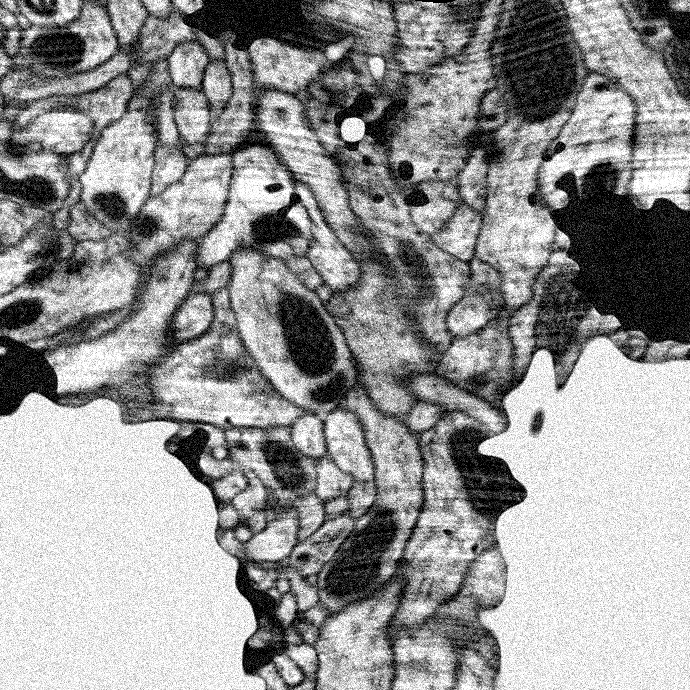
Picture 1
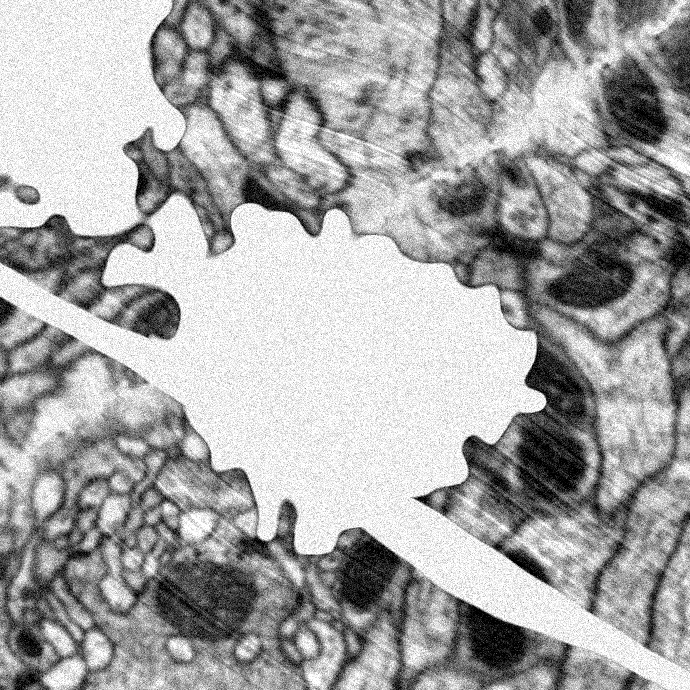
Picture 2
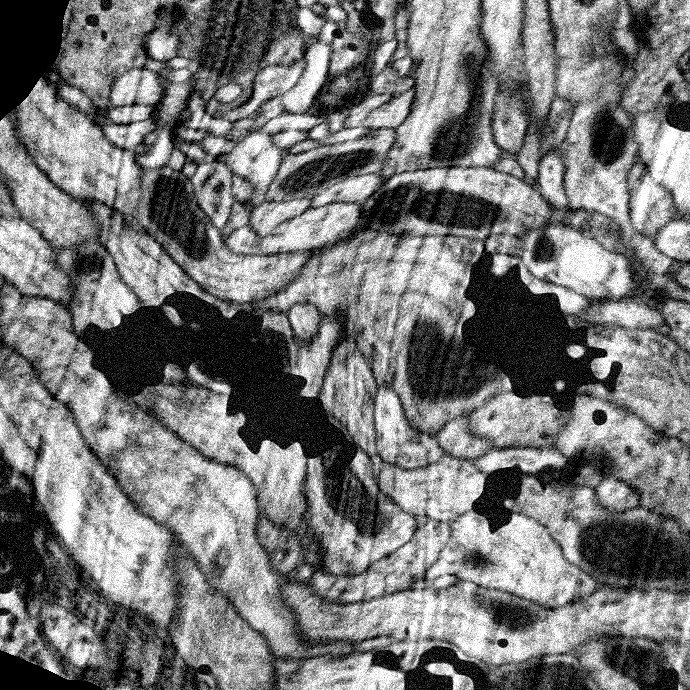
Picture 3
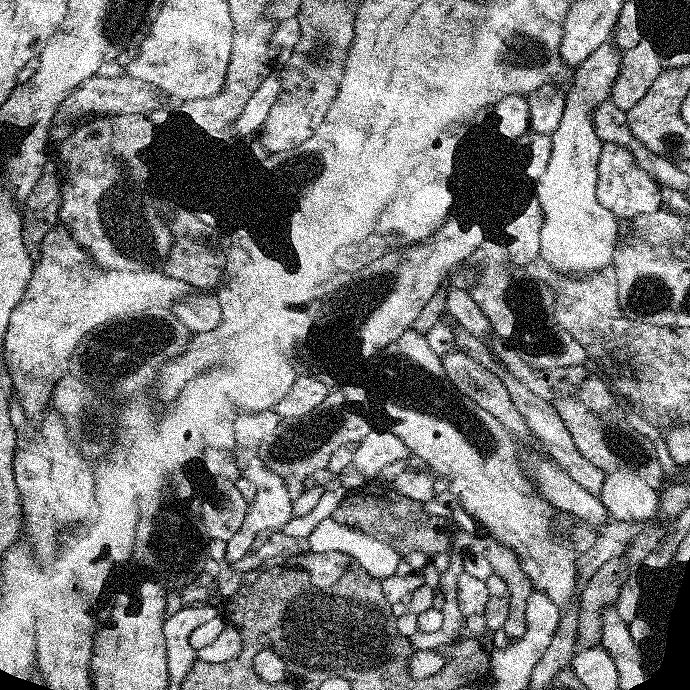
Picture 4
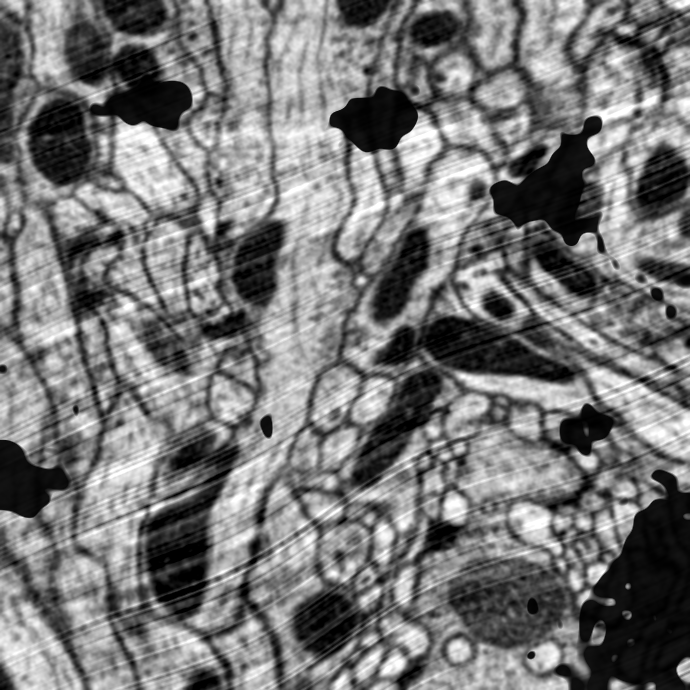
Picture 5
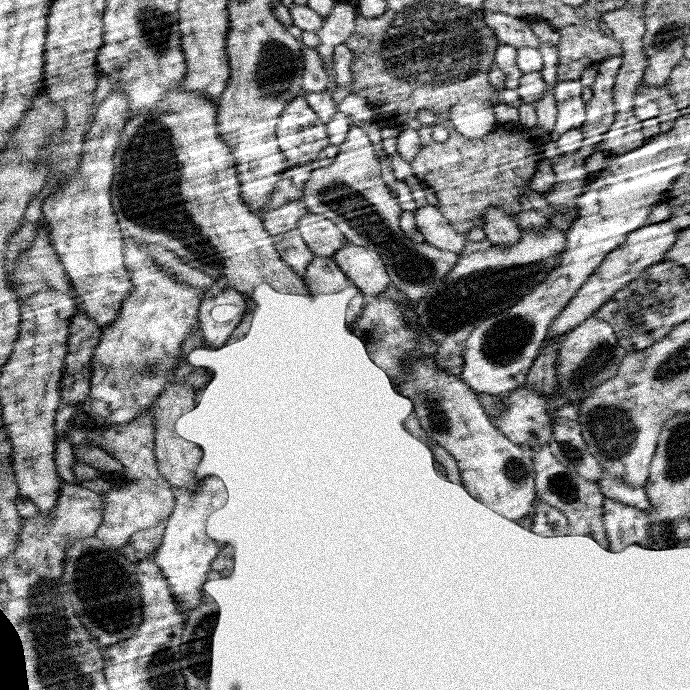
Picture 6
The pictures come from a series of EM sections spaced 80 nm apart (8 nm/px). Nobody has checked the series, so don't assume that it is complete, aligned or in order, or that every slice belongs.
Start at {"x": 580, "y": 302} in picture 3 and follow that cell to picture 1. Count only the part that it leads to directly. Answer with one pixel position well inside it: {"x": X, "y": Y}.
{"x": 330, "y": 259}

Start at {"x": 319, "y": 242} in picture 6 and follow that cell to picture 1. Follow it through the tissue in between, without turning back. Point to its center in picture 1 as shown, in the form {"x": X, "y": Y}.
{"x": 330, "y": 484}

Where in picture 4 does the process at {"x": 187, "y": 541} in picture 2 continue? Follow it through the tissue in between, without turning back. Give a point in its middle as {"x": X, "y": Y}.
{"x": 379, "y": 561}

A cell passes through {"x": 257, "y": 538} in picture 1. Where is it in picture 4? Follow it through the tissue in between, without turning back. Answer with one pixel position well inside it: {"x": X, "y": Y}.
{"x": 271, "y": 508}

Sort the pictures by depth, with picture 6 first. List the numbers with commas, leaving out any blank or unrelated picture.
6, 5, 2, 4, 3, 1

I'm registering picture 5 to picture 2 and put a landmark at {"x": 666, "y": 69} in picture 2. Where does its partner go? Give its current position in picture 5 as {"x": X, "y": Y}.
{"x": 13, "y": 113}

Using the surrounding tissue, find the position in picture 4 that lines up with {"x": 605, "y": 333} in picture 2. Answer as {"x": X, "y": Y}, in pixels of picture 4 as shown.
{"x": 103, "y": 275}

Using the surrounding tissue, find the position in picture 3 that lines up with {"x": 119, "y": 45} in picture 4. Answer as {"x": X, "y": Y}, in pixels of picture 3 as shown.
{"x": 454, "y": 588}

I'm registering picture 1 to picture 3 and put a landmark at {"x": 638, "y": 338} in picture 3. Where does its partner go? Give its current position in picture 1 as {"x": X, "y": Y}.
{"x": 310, "y": 122}

